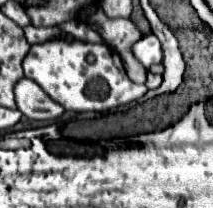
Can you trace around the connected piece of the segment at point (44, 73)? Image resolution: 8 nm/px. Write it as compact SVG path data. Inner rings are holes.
M61 38L47 40L43 44L31 46L29 54L23 60L23 70L25 76L35 80L55 102L73 112L105 112L115 106L129 104L147 92L145 86L133 84L127 78L121 56L105 44L79 40L67 42ZM87 56L91 56L93 60L89 60Z

